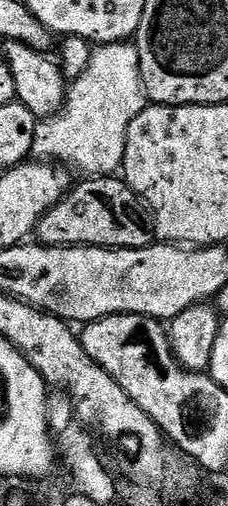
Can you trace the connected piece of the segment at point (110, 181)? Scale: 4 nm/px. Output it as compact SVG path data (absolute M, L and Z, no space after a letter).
M117 176L82 179L40 219L36 237L41 244L98 245L101 249L143 249L155 244L156 219L149 205Z

